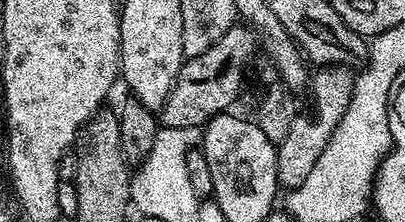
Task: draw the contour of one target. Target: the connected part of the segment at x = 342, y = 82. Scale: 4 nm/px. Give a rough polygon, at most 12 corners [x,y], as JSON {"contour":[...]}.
{"contour":[[312,71],[313,114],[276,143],[277,181],[307,180],[351,102],[354,71]]}

